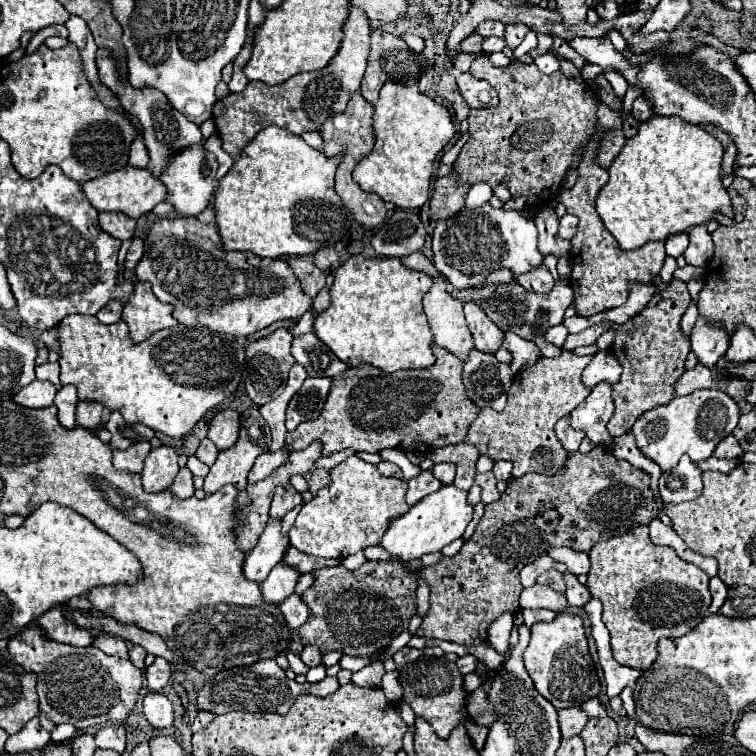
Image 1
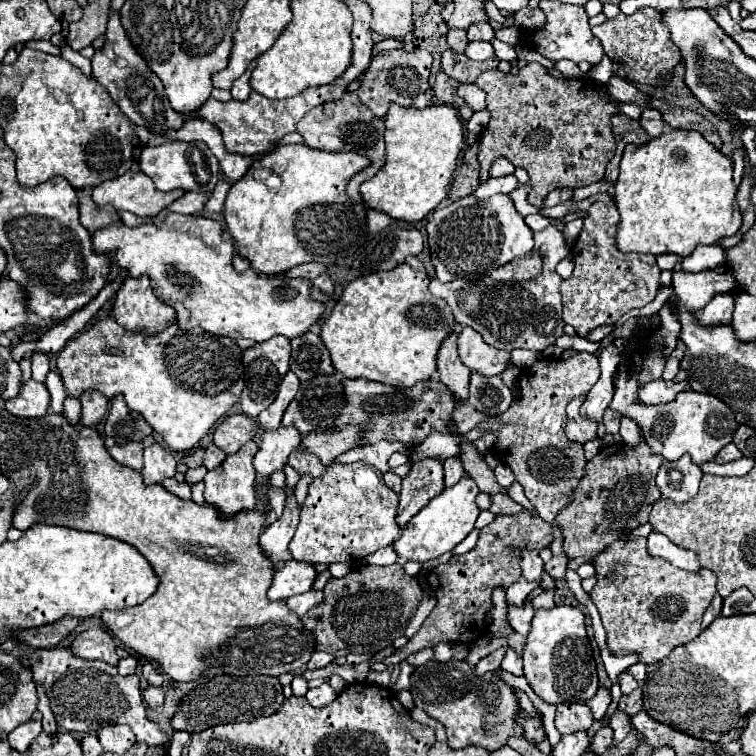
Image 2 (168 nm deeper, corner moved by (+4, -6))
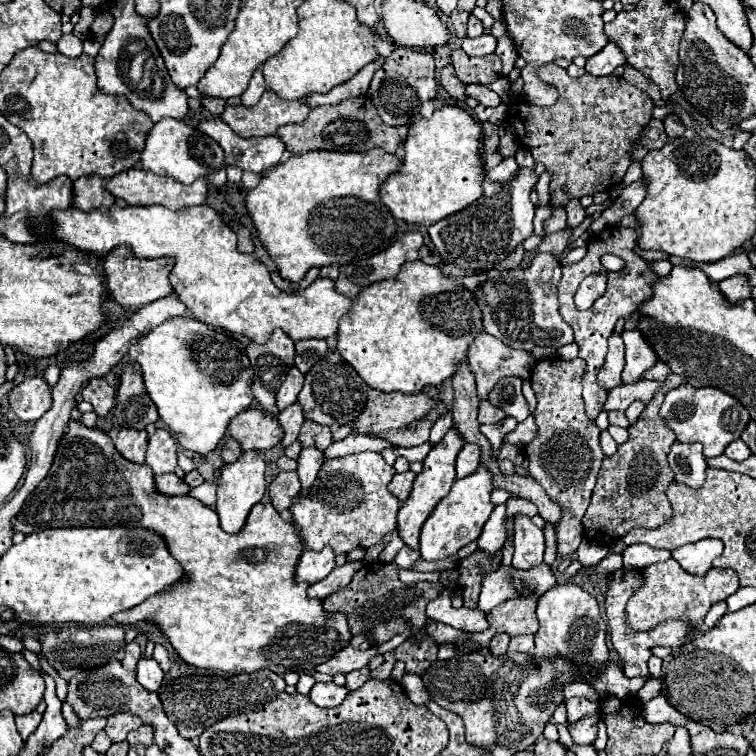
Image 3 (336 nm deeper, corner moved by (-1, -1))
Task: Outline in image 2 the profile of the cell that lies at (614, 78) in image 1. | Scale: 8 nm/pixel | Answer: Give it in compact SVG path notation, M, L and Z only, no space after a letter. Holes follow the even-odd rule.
M603 56L603 60L599 64L595 64L595 66L591 66L591 70L587 74L589 74L589 78L593 78L597 82L607 84L611 74L613 74L613 62L607 56Z

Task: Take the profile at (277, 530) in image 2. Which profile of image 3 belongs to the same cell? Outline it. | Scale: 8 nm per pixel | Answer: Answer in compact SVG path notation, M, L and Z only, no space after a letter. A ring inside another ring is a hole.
M312 447L302 449L302 453L298 457L298 469L296 469L296 473L300 477L300 485L302 485L302 489L300 489L302 497L308 495L318 471L320 471L320 467L322 467L322 451L316 451Z

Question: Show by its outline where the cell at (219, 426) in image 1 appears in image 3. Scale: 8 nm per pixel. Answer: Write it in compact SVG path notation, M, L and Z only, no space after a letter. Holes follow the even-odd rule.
M246 409L236 415L228 425L228 435L240 443L242 451L270 449L282 441L282 429L276 417L260 409Z

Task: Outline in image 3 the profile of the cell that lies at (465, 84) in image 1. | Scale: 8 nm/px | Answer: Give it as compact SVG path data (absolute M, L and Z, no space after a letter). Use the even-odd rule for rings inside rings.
M466 85L466 95L478 99L486 107L496 107L500 103L500 97L490 91L486 85Z

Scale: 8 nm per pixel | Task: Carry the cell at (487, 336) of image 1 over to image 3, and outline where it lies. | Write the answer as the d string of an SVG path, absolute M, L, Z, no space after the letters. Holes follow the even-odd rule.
M480 331L480 335L472 341L472 347L468 347L468 365L476 377L480 399L486 399L488 391L502 377L520 375L528 379L534 363L536 361L530 353L512 349L486 331Z

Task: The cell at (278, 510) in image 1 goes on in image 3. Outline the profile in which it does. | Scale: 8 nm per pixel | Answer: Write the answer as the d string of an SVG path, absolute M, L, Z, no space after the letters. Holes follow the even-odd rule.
M294 471L278 473L278 477L268 485L268 493L278 513L282 513L284 509L290 509L294 503L294 497L300 493L298 475Z

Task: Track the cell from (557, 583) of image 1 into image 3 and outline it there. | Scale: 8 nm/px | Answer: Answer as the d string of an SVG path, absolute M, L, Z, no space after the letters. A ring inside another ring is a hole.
M560 357L538 361L532 369L530 383L538 397L538 407L534 411L538 433L536 437L522 447L524 457L528 459L530 477L544 487L548 497L560 505L562 517L560 523L554 523L558 557L572 557L584 539L582 515L590 503L592 489L596 485L596 475L600 471L600 463L604 453L598 445L600 429L598 425L586 417L582 403L582 375L584 361L580 357L566 361Z

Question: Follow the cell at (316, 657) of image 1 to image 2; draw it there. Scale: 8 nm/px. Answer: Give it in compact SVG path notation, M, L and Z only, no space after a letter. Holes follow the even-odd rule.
M315 652L315 656L311 656L309 664L307 664L307 670L317 670L317 668L325 668L327 664L331 664L335 660L333 654L327 654L327 652Z

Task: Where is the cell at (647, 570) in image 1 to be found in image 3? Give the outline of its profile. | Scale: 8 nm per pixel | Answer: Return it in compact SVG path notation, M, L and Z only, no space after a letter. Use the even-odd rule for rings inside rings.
M668 559L662 563L648 565L640 569L640 579L642 585L632 593L632 597L626 603L626 623L634 631L650 631L658 623L666 619L678 619L686 621L692 627L692 633L702 633L704 627L704 617L708 609L724 601L728 595L732 595L740 585L738 585L738 575L732 569L716 569L712 567L706 575L692 575L680 567L676 559Z

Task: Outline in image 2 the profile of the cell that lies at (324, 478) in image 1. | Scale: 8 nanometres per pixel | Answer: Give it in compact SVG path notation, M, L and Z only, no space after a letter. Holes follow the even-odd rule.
M301 444L291 452L291 456L289 456L287 462L289 462L301 476L303 476L303 474L311 474L313 478L319 478L319 476L325 472L325 466L321 464L321 460L319 460L315 454L307 452Z

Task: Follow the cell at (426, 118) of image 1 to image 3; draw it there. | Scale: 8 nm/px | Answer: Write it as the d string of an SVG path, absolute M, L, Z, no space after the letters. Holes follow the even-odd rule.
M444 105L434 111L430 119L416 119L408 125L408 135L404 139L404 159L396 173L392 173L384 185L380 187L380 199L396 219L406 223L422 223L432 225L456 211L468 207L482 195L482 181L484 181L484 167L480 161L480 139L482 127L478 121L472 119L470 113L456 105Z

